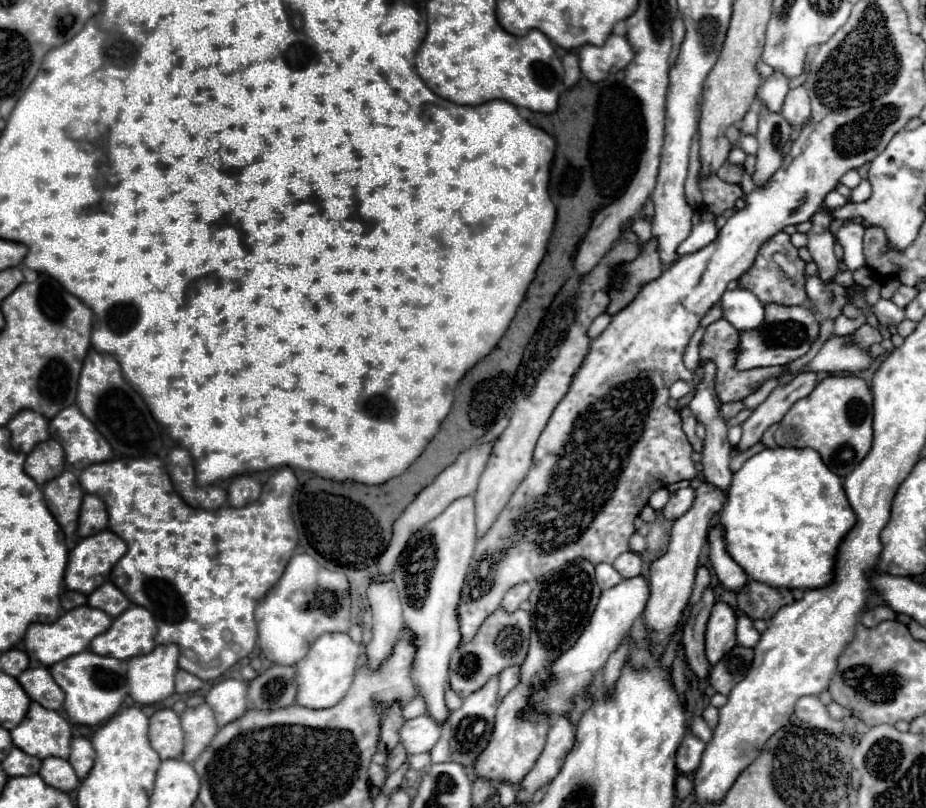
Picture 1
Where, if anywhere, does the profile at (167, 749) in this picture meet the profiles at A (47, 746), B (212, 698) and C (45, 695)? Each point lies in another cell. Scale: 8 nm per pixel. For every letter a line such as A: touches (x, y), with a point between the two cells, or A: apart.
A: apart
B: apart
C: apart

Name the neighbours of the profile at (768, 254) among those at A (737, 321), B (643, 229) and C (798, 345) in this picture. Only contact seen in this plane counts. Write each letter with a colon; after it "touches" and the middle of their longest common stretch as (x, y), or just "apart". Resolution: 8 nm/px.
A: touches (753, 293)
B: apart
C: touches (785, 305)

